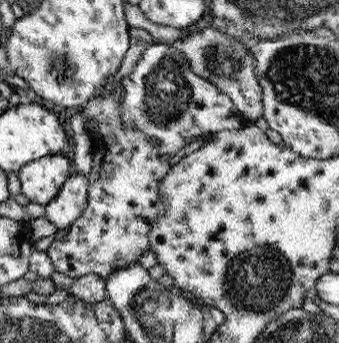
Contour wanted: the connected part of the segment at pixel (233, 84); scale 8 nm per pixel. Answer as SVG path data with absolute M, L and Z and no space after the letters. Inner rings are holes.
M213 25L189 34L187 37L170 42L171 48L178 48L188 58L192 71L198 77L216 85L218 90L232 98L241 114L250 122L263 117L263 91L255 74L255 59L240 39L224 33Z

